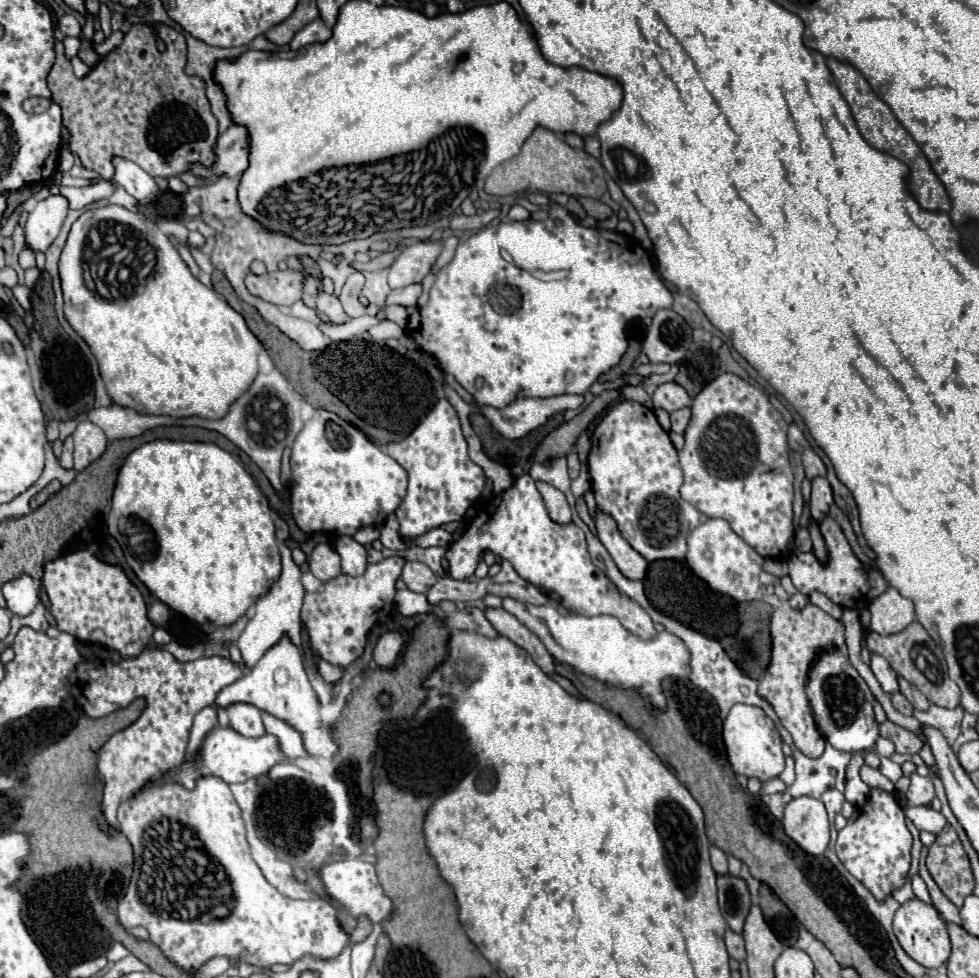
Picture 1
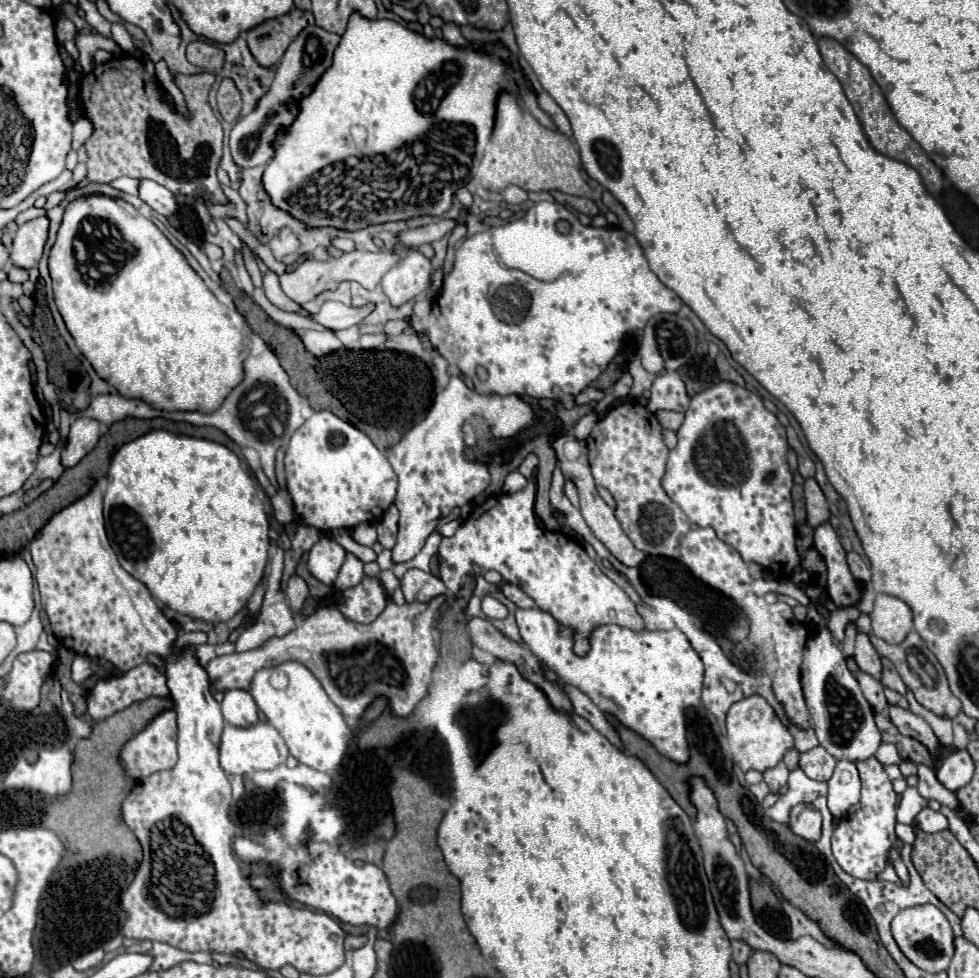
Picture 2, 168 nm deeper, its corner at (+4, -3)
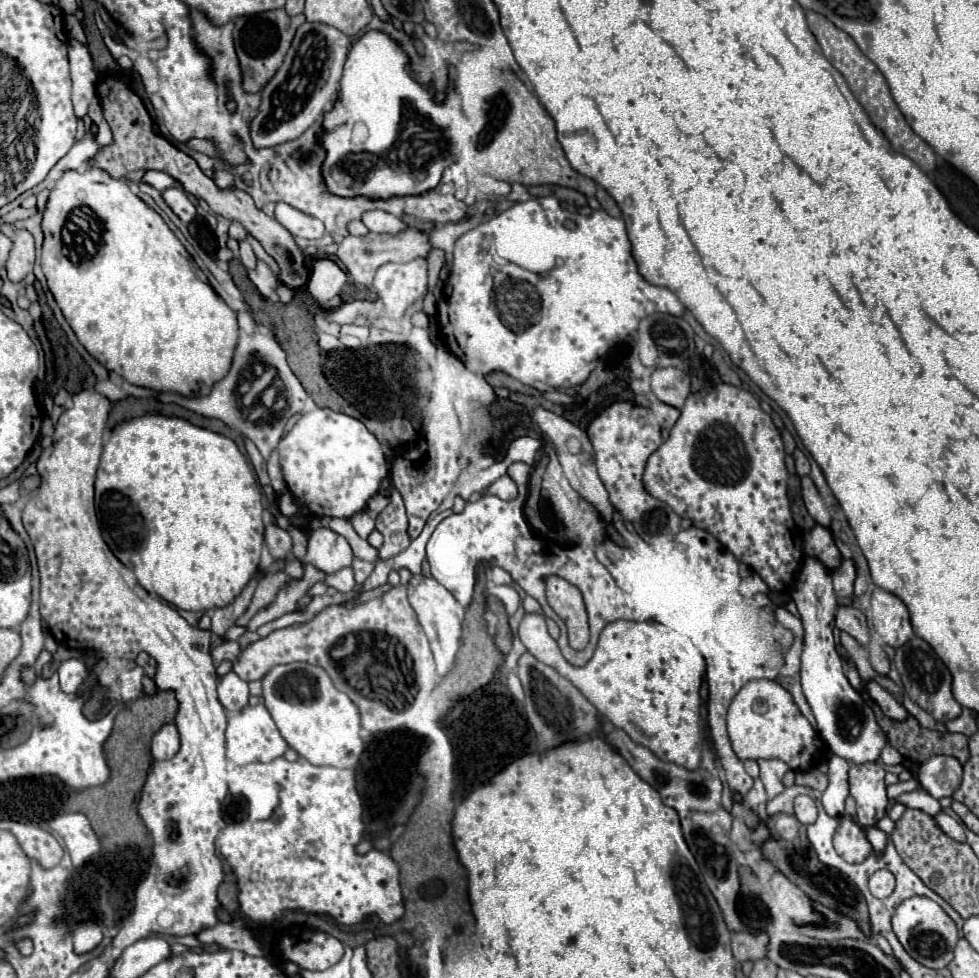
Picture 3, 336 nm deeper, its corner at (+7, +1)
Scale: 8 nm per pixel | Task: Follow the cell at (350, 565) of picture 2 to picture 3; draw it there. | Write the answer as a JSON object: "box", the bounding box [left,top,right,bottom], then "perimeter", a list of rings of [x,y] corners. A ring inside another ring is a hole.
{"box":[325,567,355,593],"perimeter":[[[345,567],[345,569],[341,569],[341,571],[333,573],[333,575],[329,575],[329,577],[325,579],[325,583],[327,583],[329,587],[337,589],[339,593],[349,593],[349,591],[353,591],[355,579],[353,579],[351,567]]]}

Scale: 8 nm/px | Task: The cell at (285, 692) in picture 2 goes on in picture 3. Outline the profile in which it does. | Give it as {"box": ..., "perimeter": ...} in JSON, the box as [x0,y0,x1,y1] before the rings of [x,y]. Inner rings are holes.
{"box":[263,663,365,767],"perimeter":[[[311,663],[277,665],[263,677],[263,697],[281,735],[301,757],[313,765],[357,767],[365,743],[359,735],[361,717],[357,705],[333,687],[327,671]]]}

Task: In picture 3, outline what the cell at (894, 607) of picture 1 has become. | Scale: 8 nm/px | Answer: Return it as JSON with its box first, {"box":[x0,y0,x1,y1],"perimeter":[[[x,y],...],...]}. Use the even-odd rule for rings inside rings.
{"box":[871,588,913,649],"perimeter":[[[883,588],[875,589],[871,595],[873,627],[889,647],[897,649],[913,637],[907,609],[901,599]]]}

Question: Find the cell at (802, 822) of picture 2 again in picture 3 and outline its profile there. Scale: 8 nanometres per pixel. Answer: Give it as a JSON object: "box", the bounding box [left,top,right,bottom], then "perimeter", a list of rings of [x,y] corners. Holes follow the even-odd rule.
{"box":[795,795,817,825],"perimeter":[[[799,795],[795,799],[795,817],[803,825],[811,825],[817,819],[817,805],[809,795]]]}

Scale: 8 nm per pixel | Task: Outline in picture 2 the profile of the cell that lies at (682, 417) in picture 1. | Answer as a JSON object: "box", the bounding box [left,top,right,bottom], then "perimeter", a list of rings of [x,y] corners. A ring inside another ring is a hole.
{"box":[656,411,684,431],"perimeter":[[[658,411],[656,417],[658,417],[660,427],[670,429],[670,431],[678,431],[684,421],[684,413],[678,413],[678,411]]]}

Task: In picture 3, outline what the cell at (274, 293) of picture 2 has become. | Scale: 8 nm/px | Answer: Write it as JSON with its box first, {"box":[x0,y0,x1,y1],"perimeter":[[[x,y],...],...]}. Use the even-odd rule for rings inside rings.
{"box":[239,241,257,269],"perimeter":[[[239,241],[239,251],[241,251],[241,261],[243,261],[243,265],[245,265],[247,269],[253,269],[257,259],[255,259],[255,253],[253,253],[249,241]]]}

